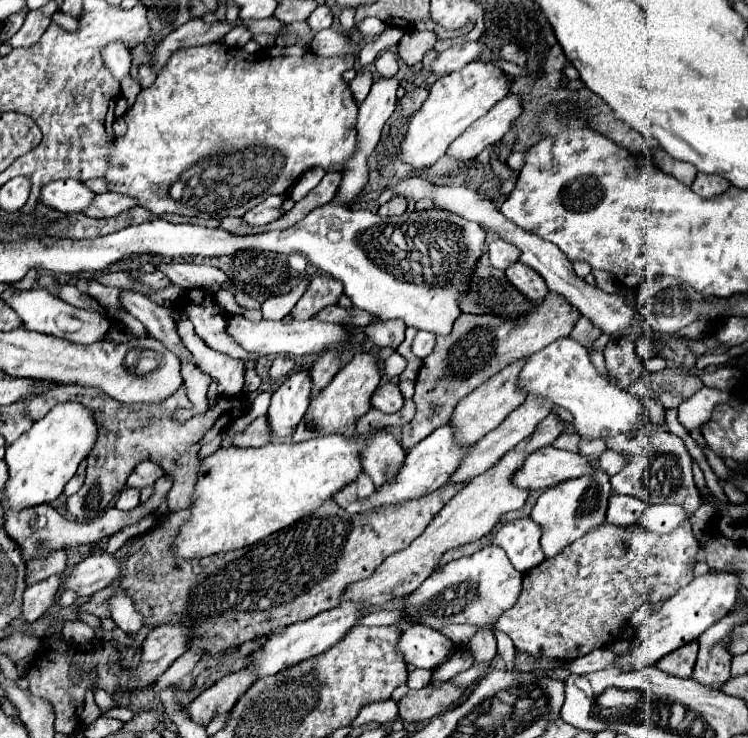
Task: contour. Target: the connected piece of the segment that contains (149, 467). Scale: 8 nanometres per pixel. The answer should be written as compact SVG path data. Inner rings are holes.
M142 461L142 463L138 463L138 467L128 477L128 487L136 487L136 489L152 487L160 479L160 475L164 475L164 471L156 463Z

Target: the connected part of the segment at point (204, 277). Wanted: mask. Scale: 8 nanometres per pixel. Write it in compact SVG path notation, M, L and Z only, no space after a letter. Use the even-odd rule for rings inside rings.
M162 263L156 269L164 271L168 279L172 279L174 285L182 289L196 289L202 287L204 283L216 283L222 285L226 283L226 275L210 265L194 265L194 263Z

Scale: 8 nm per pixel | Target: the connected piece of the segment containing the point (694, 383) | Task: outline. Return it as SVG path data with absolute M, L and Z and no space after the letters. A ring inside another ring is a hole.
M664 369L660 373L644 373L638 383L632 385L632 393L638 397L654 397L668 411L678 407L684 399L692 397L700 387L704 387L700 377L682 377L672 369Z

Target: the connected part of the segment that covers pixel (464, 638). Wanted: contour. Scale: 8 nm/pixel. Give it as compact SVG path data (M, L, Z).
M449 625L440 630L455 645L466 646L469 639L476 633L477 626L469 625Z

